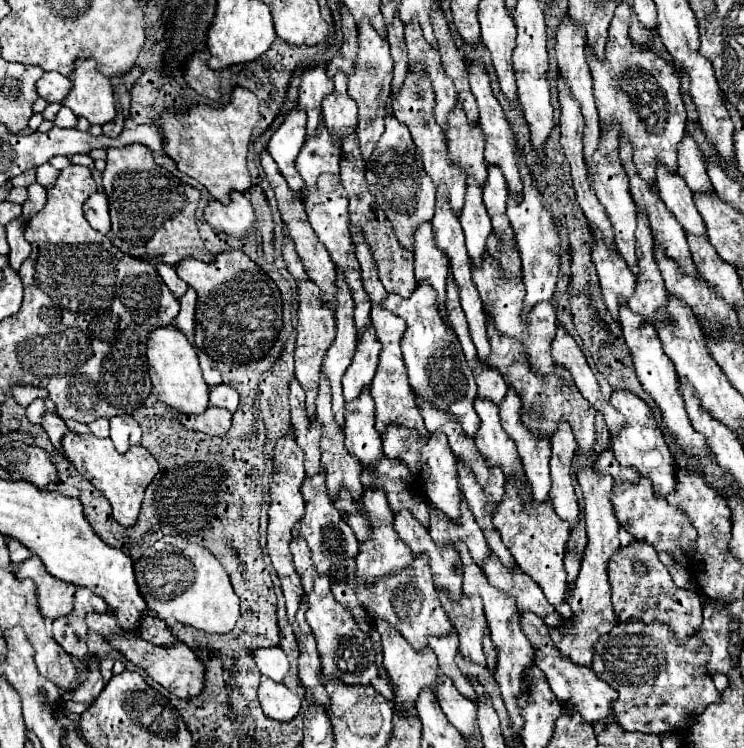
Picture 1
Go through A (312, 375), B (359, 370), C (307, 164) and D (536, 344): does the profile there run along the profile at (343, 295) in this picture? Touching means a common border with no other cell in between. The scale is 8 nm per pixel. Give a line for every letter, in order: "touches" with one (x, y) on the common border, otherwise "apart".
A: touches (331, 343)
B: touches (347, 369)
C: touches (352, 299)
D: apart

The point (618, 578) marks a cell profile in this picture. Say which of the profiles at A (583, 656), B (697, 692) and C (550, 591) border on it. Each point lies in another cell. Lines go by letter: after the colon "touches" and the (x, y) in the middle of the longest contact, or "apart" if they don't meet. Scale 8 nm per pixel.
A: touches (611, 587)
B: touches (659, 623)
C: apart

